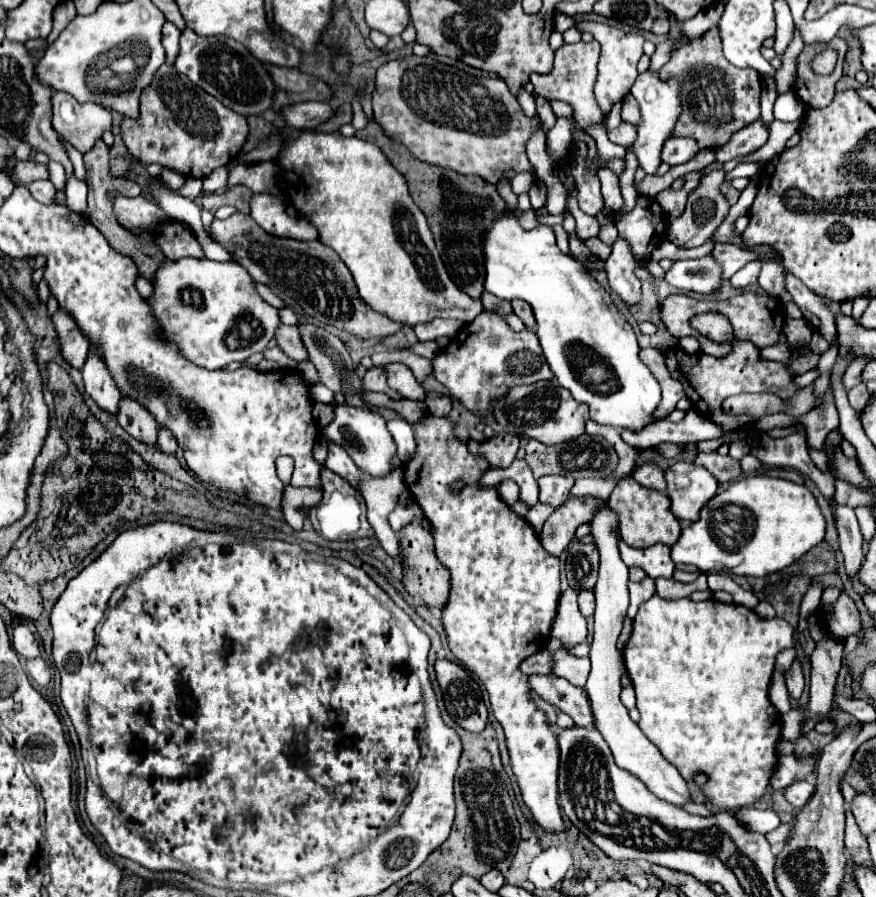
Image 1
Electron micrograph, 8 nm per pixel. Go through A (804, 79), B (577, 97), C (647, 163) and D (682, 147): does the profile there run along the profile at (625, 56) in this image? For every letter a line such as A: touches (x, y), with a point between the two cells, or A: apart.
A: apart
B: touches (596, 77)
C: touches (633, 84)
D: apart

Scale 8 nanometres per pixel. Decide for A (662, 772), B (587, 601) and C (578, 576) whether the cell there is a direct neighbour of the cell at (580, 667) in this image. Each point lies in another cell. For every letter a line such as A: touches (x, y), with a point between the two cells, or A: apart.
A: touches (589, 671)
B: apart
C: apart

